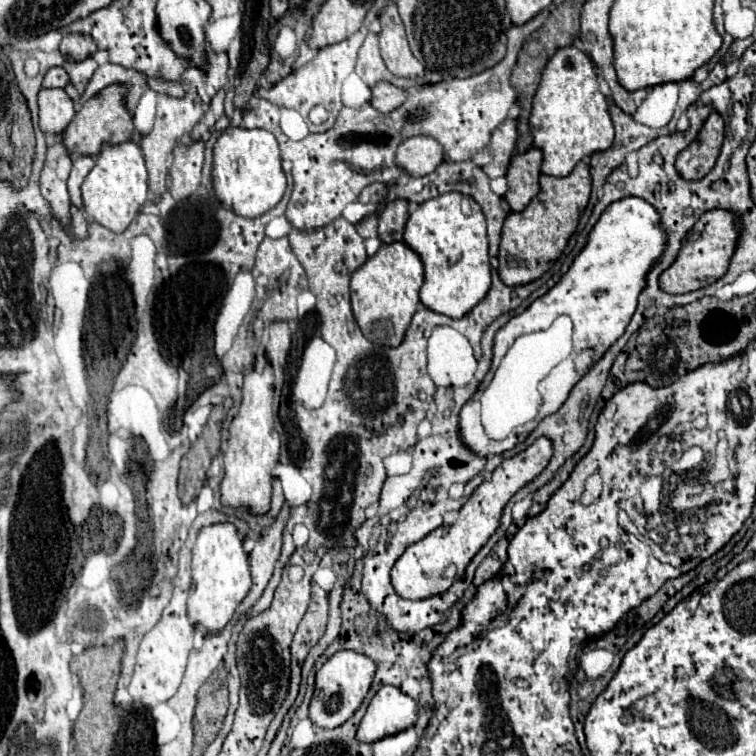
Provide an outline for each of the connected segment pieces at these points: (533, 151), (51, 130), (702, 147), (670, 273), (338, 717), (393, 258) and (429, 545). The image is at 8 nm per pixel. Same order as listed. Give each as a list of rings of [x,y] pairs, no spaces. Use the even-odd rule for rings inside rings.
[[[530,148],[524,154],[514,154],[510,158],[506,170],[508,192],[504,198],[514,212],[524,210],[526,204],[540,192],[538,186],[540,164],[542,164],[542,152],[538,148]]]
[[[42,88],[38,92],[40,130],[46,134],[62,134],[74,118],[74,106],[64,88]]]
[[[712,112],[706,118],[702,130],[698,132],[698,138],[692,140],[690,146],[678,154],[676,170],[686,180],[704,178],[716,164],[722,142],[724,142],[724,120],[720,118],[718,112]]]
[[[710,210],[700,216],[700,220],[692,226],[692,230],[684,236],[678,258],[658,276],[660,290],[668,294],[684,294],[698,290],[726,274],[726,266],[730,262],[730,254],[734,254],[734,242],[738,238],[738,218],[726,210]]]
[[[352,650],[336,652],[318,672],[314,684],[314,696],[310,700],[310,720],[322,728],[334,728],[344,724],[362,704],[374,678],[374,662],[364,654]]]
[[[382,242],[378,252],[350,274],[352,312],[364,336],[380,346],[398,346],[418,308],[418,290],[422,284],[424,266],[420,256],[404,242]]]
[[[538,438],[534,444],[530,444],[526,450],[520,454],[502,460],[502,464],[492,472],[492,478],[488,482],[482,482],[472,496],[466,500],[466,504],[460,508],[458,518],[454,524],[442,524],[436,530],[432,530],[428,536],[424,536],[420,542],[414,542],[412,546],[406,548],[406,552],[396,560],[390,580],[398,596],[410,598],[410,600],[420,600],[428,598],[434,594],[446,592],[454,578],[446,578],[444,570],[454,564],[456,566],[456,576],[464,574],[464,568],[468,562],[474,558],[474,554],[488,542],[488,538],[496,532],[502,508],[506,502],[530,480],[534,480],[550,462],[552,458],[552,446],[548,438]]]

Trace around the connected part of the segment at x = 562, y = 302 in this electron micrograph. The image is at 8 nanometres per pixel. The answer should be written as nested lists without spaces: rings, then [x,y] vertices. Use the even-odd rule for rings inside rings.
[[[622,198],[622,200],[612,202],[602,212],[600,220],[596,222],[596,226],[588,234],[586,246],[580,250],[580,254],[574,258],[572,266],[556,282],[556,286],[552,286],[544,296],[536,298],[522,314],[512,316],[496,332],[492,362],[498,362],[498,358],[502,358],[502,354],[506,354],[506,350],[514,344],[514,338],[524,336],[524,334],[532,334],[532,332],[540,332],[540,330],[548,330],[558,316],[570,318],[570,326],[574,331],[574,348],[580,346],[580,348],[592,348],[592,350],[608,350],[624,334],[624,330],[636,310],[638,294],[644,286],[646,270],[650,270],[650,266],[654,266],[654,262],[662,256],[664,248],[666,248],[666,234],[662,234],[658,212],[646,200]]]

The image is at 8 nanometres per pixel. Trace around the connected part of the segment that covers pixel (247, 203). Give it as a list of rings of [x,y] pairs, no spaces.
[[[228,126],[214,144],[212,186],[216,198],[244,218],[256,218],[268,212],[280,202],[286,190],[286,176],[280,162],[280,148],[272,132],[260,128],[248,130],[240,126]]]

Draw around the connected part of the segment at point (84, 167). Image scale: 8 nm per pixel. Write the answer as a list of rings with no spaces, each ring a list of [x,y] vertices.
[[[72,156],[72,172],[70,172],[70,178],[68,178],[68,192],[70,192],[72,202],[80,208],[82,208],[80,184],[84,182],[86,174],[90,172],[90,166],[94,166],[92,156]]]

